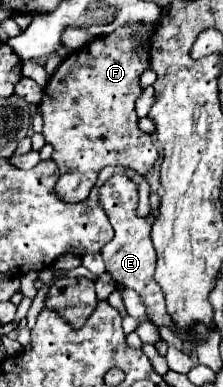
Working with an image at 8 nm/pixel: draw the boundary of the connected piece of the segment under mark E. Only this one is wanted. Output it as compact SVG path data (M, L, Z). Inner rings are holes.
M112 176L102 188L100 188L100 202L104 206L104 210L110 216L110 222L114 226L114 238L102 248L102 258L106 264L106 272L110 272L112 280L116 282L116 286L122 288L130 288L134 290L142 304L146 306L146 314L152 320L154 326L162 328L170 328L174 332L178 332L178 326L170 320L166 308L164 308L164 300L162 300L162 288L156 284L154 280L154 252L152 252L152 240L150 240L150 228L156 220L156 216L148 216L148 218L140 218L134 212L134 204L136 204L136 186L126 178L126 176Z

